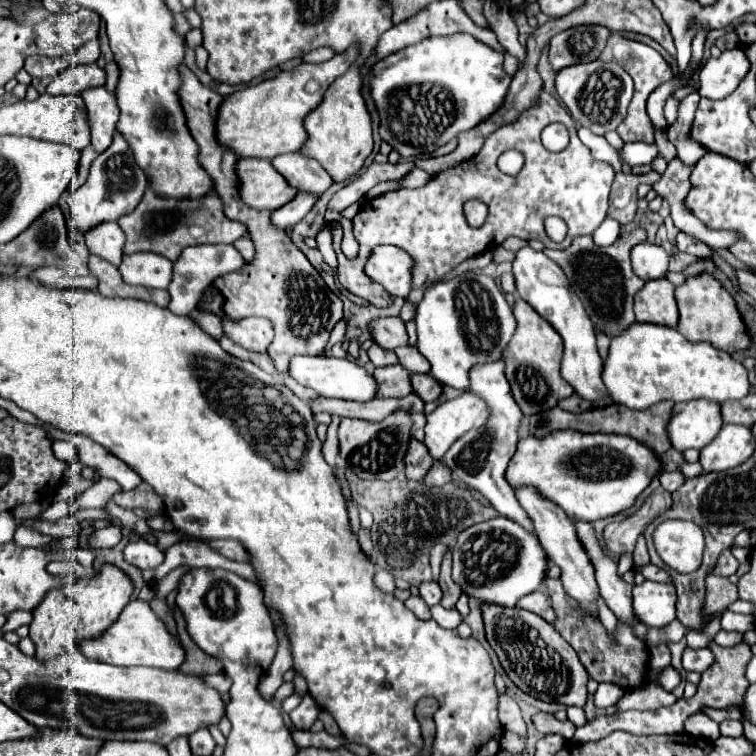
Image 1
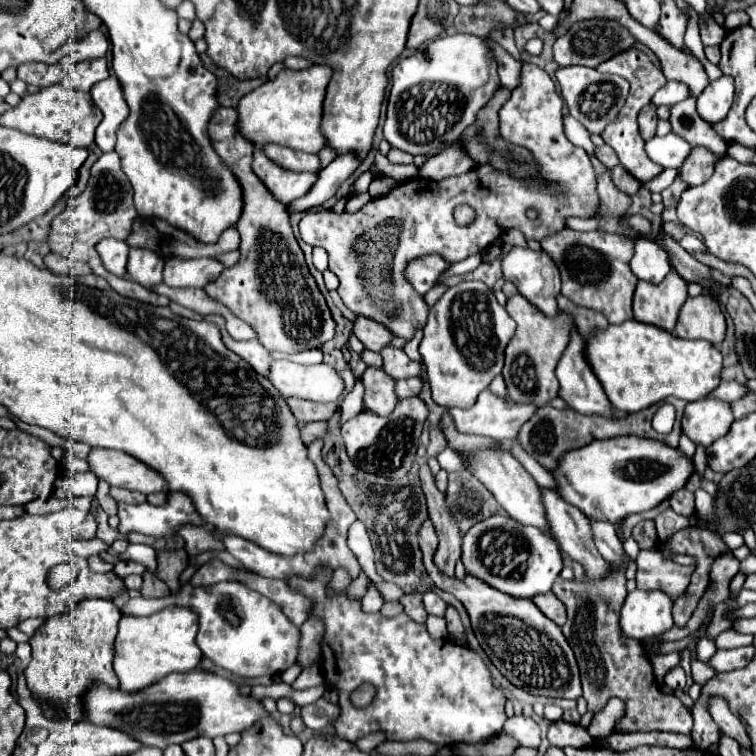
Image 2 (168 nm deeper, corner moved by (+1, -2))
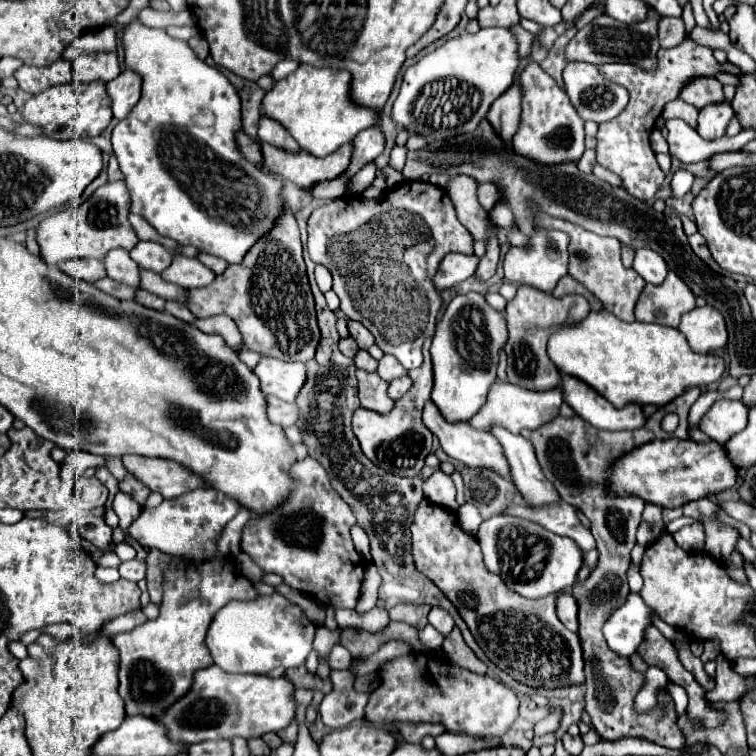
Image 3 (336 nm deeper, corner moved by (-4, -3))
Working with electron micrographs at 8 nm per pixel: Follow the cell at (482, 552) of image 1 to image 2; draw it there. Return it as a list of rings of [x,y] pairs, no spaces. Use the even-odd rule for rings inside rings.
[[[492,515],[476,523],[462,539],[462,559],[468,573],[520,599],[548,593],[564,567],[560,547],[550,535],[536,527],[514,523],[508,515]]]

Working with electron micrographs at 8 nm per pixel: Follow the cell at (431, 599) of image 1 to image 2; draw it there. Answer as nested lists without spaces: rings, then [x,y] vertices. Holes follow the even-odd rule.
[[[426,591],[424,593],[424,605],[426,605],[426,611],[430,615],[436,615],[436,617],[444,617],[446,613],[446,603],[432,591]]]

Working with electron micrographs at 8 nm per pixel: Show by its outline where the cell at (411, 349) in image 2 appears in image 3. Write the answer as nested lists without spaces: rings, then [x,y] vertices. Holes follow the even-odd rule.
[[[429,342],[423,344],[423,364],[411,370],[409,376],[413,378],[413,388],[407,392],[407,396],[395,402],[395,408],[389,414],[377,414],[367,408],[357,408],[353,414],[353,432],[361,444],[363,454],[375,466],[383,468],[385,472],[399,474],[399,476],[417,476],[425,464],[425,456],[431,452],[433,434],[429,432],[429,428],[425,428],[421,420],[423,406],[431,400],[431,390],[433,390]]]

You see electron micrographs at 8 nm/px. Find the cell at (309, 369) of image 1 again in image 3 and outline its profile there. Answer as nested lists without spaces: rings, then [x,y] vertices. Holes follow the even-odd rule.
[[[263,358],[253,372],[261,380],[263,394],[279,396],[281,400],[295,402],[307,382],[307,366],[301,362],[283,362],[277,358]]]

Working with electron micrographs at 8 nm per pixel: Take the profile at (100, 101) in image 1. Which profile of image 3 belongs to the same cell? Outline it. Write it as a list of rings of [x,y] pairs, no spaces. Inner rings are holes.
[[[123,70],[115,80],[107,82],[105,86],[107,86],[107,92],[109,92],[111,100],[113,100],[113,116],[115,116],[115,120],[127,118],[127,114],[139,102],[141,78],[131,70]]]

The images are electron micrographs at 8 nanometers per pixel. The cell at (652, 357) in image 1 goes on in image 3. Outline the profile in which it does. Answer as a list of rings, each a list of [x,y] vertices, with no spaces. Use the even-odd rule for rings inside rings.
[[[607,310],[589,312],[581,324],[557,330],[549,338],[547,352],[563,374],[581,378],[615,408],[627,404],[665,406],[687,388],[715,384],[725,370],[721,356],[693,352],[679,330],[639,320],[629,324],[607,314]]]

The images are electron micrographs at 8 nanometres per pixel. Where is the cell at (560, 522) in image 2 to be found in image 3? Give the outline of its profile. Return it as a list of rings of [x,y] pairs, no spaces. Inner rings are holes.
[[[493,428],[491,434],[501,442],[507,462],[511,464],[513,482],[529,508],[561,502],[557,488],[543,476],[529,440],[519,434],[511,434],[505,428]]]

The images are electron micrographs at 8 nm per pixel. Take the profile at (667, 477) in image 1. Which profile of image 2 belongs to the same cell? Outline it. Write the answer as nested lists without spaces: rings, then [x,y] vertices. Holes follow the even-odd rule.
[[[680,489],[670,497],[670,507],[678,513],[678,515],[692,515],[694,511],[694,495],[688,489]]]

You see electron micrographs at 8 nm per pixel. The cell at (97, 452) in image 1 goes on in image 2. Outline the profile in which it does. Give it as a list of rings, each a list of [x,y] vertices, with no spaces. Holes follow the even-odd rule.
[[[92,449],[88,463],[92,473],[98,479],[108,481],[112,487],[124,487],[132,491],[136,489],[144,495],[166,489],[166,479],[158,471],[146,467],[146,463],[134,459],[124,451]]]

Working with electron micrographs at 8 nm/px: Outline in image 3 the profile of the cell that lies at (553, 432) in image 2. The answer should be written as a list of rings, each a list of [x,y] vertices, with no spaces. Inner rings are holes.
[[[699,388],[687,390],[683,396],[661,406],[637,430],[627,430],[627,432],[597,430],[589,426],[581,416],[575,414],[571,418],[557,416],[551,422],[539,426],[537,430],[521,432],[521,436],[533,444],[537,460],[547,480],[555,484],[555,488],[563,496],[563,502],[569,502],[575,508],[583,510],[583,514],[591,522],[591,532],[597,540],[599,562],[585,582],[575,582],[571,586],[571,594],[579,602],[579,632],[577,634],[581,640],[583,660],[585,660],[585,686],[587,686],[585,712],[587,712],[587,718],[591,720],[591,726],[601,734],[603,740],[643,736],[667,748],[685,746],[683,730],[677,726],[677,710],[675,710],[673,698],[665,692],[665,688],[661,688],[657,694],[655,708],[647,712],[635,710],[635,696],[645,684],[645,674],[633,670],[629,658],[611,652],[603,636],[603,624],[609,620],[611,612],[615,612],[615,608],[619,608],[623,600],[627,600],[627,568],[631,564],[635,532],[641,524],[641,512],[645,508],[643,500],[635,496],[627,496],[627,498],[607,496],[607,492],[603,492],[603,476],[607,476],[609,462],[615,456],[621,456],[645,442],[651,442],[657,438],[679,438],[679,440],[687,438],[687,414],[693,402],[699,398],[699,394],[701,394]],[[667,412],[679,414],[679,428],[673,434],[667,434],[661,430],[661,418]]]

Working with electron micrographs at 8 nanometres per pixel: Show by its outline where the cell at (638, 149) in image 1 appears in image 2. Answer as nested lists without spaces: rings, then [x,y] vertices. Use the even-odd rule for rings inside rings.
[[[672,131],[666,137],[654,137],[646,141],[648,157],[662,167],[680,169],[686,157],[690,155],[690,151],[692,151],[690,143],[686,143],[686,139],[682,139],[680,135],[674,135]]]

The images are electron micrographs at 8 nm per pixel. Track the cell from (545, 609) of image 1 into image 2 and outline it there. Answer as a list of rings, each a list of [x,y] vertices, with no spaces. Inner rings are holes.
[[[544,593],[544,595],[536,595],[534,599],[532,599],[536,605],[538,605],[538,609],[548,617],[548,619],[552,619],[556,625],[564,625],[566,623],[566,607],[564,607],[564,603],[554,595],[554,593]]]

